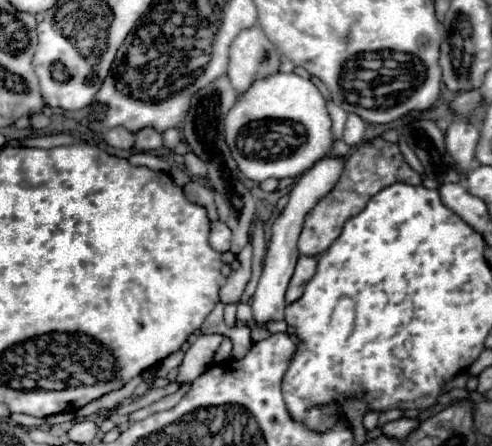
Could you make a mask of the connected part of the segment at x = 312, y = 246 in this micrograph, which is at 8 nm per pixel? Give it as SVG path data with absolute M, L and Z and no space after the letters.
M379 137L371 143L363 143L363 145L355 147L355 151L345 161L345 169L343 169L337 185L321 201L317 201L317 205L305 215L303 229L301 229L299 243L297 243L299 255L319 257L321 253L325 253L329 249L329 245L339 237L343 223L349 217L357 215L367 205L369 197L373 197L375 193L379 193L381 189L385 189L393 183L421 185L421 177L407 165L407 161L403 159L403 155L395 143L389 143Z

